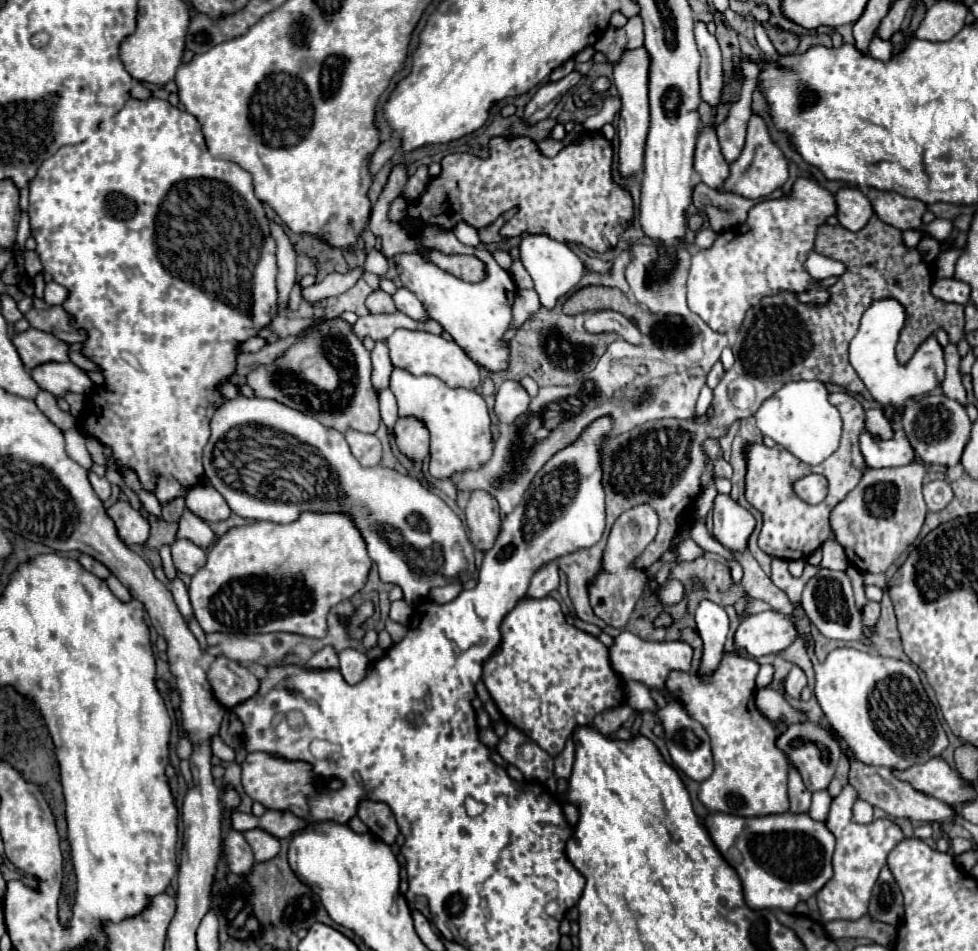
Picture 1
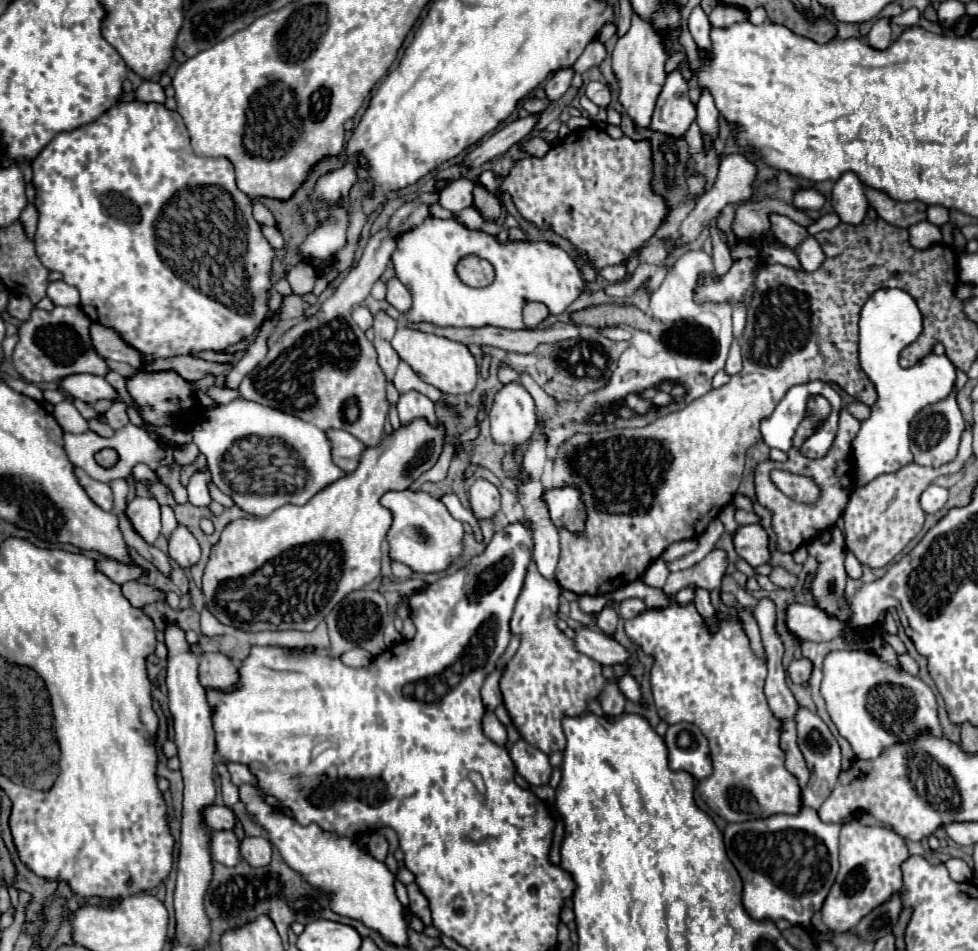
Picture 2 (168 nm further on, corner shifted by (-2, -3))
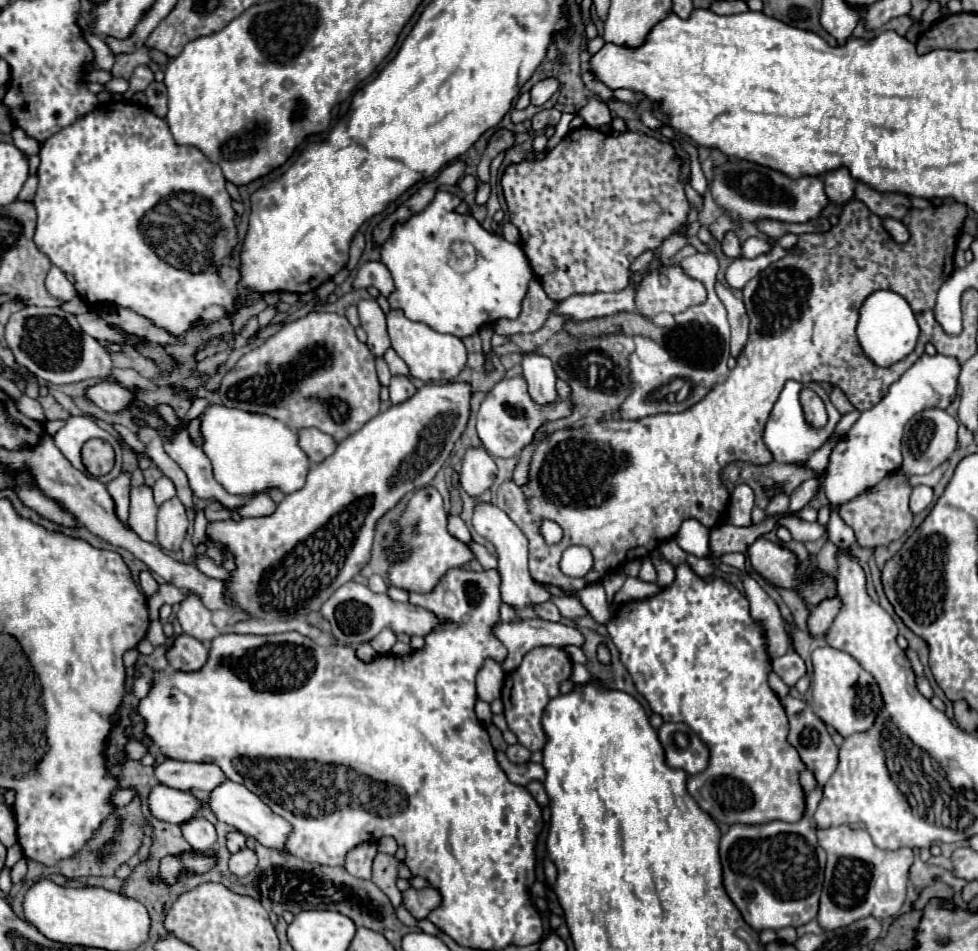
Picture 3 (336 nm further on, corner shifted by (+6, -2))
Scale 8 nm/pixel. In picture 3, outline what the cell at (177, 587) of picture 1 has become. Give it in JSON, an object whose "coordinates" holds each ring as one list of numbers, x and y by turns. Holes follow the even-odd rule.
{"coordinates":[[121,472,115,480,111,480,107,484,109,494,115,500,115,510,117,516,125,522,127,520,127,510,129,510,129,490,131,490,131,474,129,472]]}

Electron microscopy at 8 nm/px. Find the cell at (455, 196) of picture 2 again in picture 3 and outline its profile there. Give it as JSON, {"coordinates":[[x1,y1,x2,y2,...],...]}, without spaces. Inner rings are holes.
{"coordinates":[[437,190,431,204,421,210,419,214,413,214,407,222,397,222,393,226,391,236,381,246,381,262,389,268,395,290,389,294,391,308,399,308,405,312,405,316,413,322,423,322,429,328,437,332,447,332,457,338,467,338,471,334,477,334,477,330,485,324,493,324,499,318,517,318,521,312,521,302,527,294,527,284,533,280,533,270,529,266,527,256,523,254,519,244,507,242,499,234,491,234,481,228,481,224,471,214,457,214,455,206,461,204,461,198,457,194,451,194,447,190],[451,242,471,242,477,250,477,268,467,274,457,274,449,264,449,244]]}

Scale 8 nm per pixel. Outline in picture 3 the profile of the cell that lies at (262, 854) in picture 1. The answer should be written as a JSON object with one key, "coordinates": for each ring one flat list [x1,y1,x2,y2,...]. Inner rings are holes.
{"coordinates":[[245,848,245,850,237,852,237,854,231,854,231,858,229,858,229,870,239,878,253,872,255,866,257,866,257,854,253,850,249,850,249,848]]}

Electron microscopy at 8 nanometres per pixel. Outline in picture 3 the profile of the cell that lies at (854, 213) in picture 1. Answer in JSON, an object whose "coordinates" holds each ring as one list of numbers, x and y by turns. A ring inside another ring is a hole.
{"coordinates":[[837,168,837,170,827,172,823,176,823,182,825,182,825,194,835,204,849,202,853,198,855,184,857,184,857,180,849,174,847,168]]}

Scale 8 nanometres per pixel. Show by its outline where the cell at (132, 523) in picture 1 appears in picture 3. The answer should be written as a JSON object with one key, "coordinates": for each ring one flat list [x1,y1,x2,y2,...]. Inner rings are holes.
{"coordinates":[[145,484,133,488,127,518,129,528,145,542,155,542,155,518,157,518,157,504,153,500,153,490]]}

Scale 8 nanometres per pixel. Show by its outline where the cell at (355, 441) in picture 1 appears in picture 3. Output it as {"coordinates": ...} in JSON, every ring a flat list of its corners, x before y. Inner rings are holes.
{"coordinates":[[301,428,297,432,297,438,299,438,297,442,299,442,301,450,305,450,307,458,313,464,321,464,337,448,337,442,329,434,323,434,317,428]]}

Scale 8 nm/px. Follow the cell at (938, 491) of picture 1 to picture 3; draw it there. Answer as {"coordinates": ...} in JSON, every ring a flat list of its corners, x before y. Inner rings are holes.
{"coordinates":[[915,486,911,492,911,502,909,508,913,514,919,514,933,502,933,490,929,486]]}

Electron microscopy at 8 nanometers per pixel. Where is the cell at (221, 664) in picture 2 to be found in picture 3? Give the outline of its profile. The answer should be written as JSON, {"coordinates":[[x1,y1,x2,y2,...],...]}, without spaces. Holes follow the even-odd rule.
{"coordinates":[[181,634,175,638,173,646,167,648,165,658,175,670,191,672,191,670,199,670,207,662,207,654,209,650,203,642,195,640,189,634]]}

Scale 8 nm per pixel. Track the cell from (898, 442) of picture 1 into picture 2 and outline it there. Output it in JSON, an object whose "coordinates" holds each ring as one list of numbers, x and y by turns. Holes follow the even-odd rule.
{"coordinates":[[879,289,863,305,859,321,859,363,877,389,877,401,871,407,871,417,861,423,851,445,857,485,865,485,877,475,895,473,913,463,913,455,909,451,911,419,925,405,945,399,955,385,955,365,945,355,929,353,915,363,915,367,907,369,899,365,901,349,913,343,919,333,921,313,915,299,903,289]]}

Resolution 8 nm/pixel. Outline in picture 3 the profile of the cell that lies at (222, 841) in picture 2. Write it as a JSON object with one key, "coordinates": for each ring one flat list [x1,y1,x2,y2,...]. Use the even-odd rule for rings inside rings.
{"coordinates":[[193,816,189,822,183,822,179,828,181,828,185,840,187,840,195,850,207,852,207,850,215,848,215,844,217,844,215,828,213,828,213,824,211,824,207,818,203,818,203,816]]}

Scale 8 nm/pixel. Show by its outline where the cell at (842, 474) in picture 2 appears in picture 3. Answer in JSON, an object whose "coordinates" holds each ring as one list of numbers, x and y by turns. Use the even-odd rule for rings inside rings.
{"coordinates":[[803,388,803,390,801,390,801,404,803,404,805,416,807,416,807,420,809,420,811,426,821,428,821,426,827,422,825,406,823,406,821,398,819,398,813,390,809,390,809,388]]}

